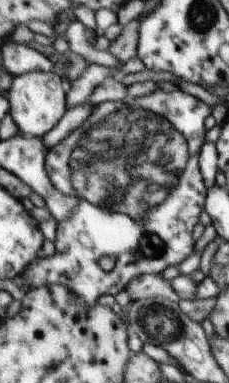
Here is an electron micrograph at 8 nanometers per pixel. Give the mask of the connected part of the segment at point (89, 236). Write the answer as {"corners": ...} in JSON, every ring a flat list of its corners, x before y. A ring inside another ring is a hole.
{"corners":[[158,88,138,99,127,99,120,103,106,100,94,106,84,124,45,153,45,170,51,185,66,196,76,194,81,200,70,218,55,224,52,254,34,259,19,275,20,280,28,281,32,287,67,286,83,303,92,306,99,296,114,296,124,290,134,277,158,274,168,266,180,264,192,252,190,235,203,210,206,188,196,162,204,142,202,122,208,114,210,108,204,102,178,89,164,92],[106,208,126,212,138,222,130,220,126,214,106,212],[143,234,155,234,163,245,156,256,137,259,138,243],[110,255,116,258,114,267,104,271,98,265,98,258]]}

